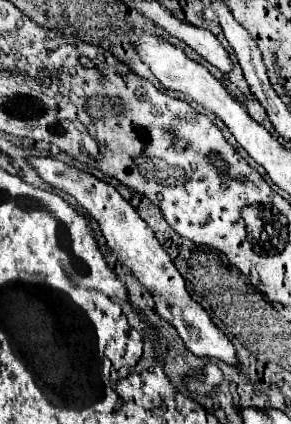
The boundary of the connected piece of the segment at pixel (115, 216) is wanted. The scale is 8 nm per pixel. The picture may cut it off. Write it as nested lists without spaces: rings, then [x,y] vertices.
[[[31,156],[31,158],[27,158],[27,164],[41,176],[43,182],[73,196],[77,200],[77,204],[85,210],[85,214],[99,224],[107,248],[117,256],[119,264],[127,266],[131,270],[131,274],[143,284],[143,288],[153,296],[157,314],[161,318],[165,318],[179,332],[181,340],[193,354],[219,358],[227,364],[239,364],[239,360],[235,356],[235,348],[231,346],[227,336],[223,332],[219,332],[217,326],[211,322],[209,314],[197,302],[191,300],[191,296],[185,288],[185,280],[181,278],[179,270],[171,262],[169,254],[157,242],[153,230],[141,220],[141,216],[135,212],[135,208],[111,184],[107,184],[83,170],[71,168],[57,158]]]

